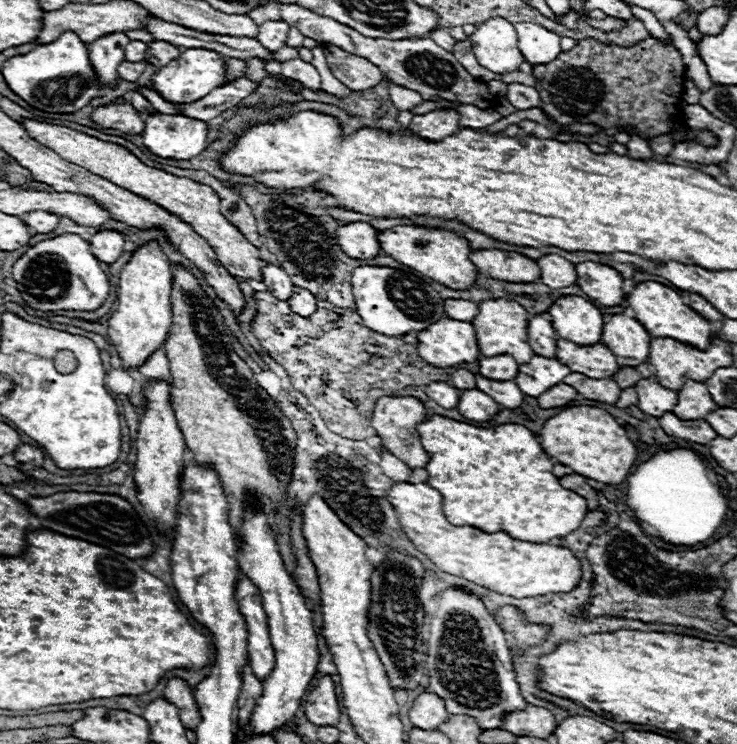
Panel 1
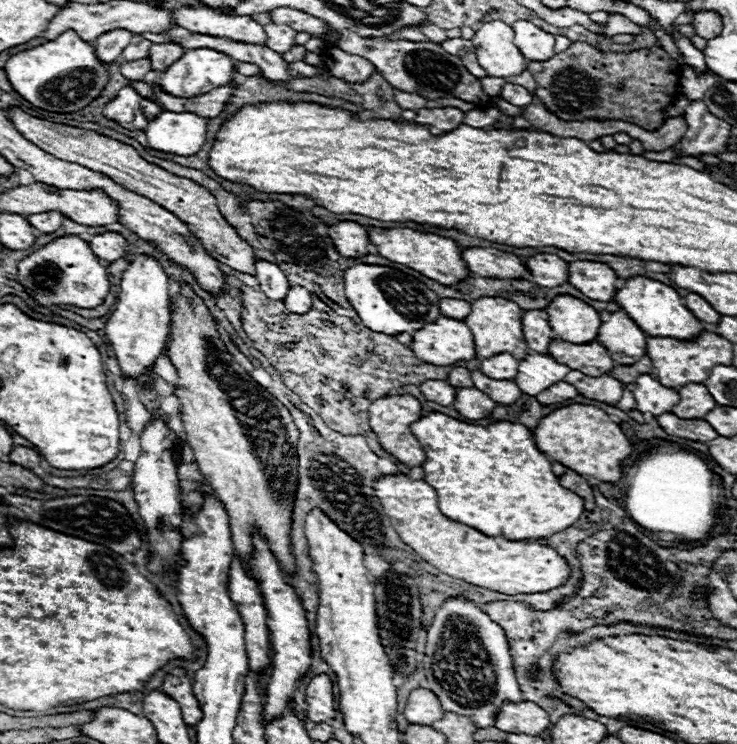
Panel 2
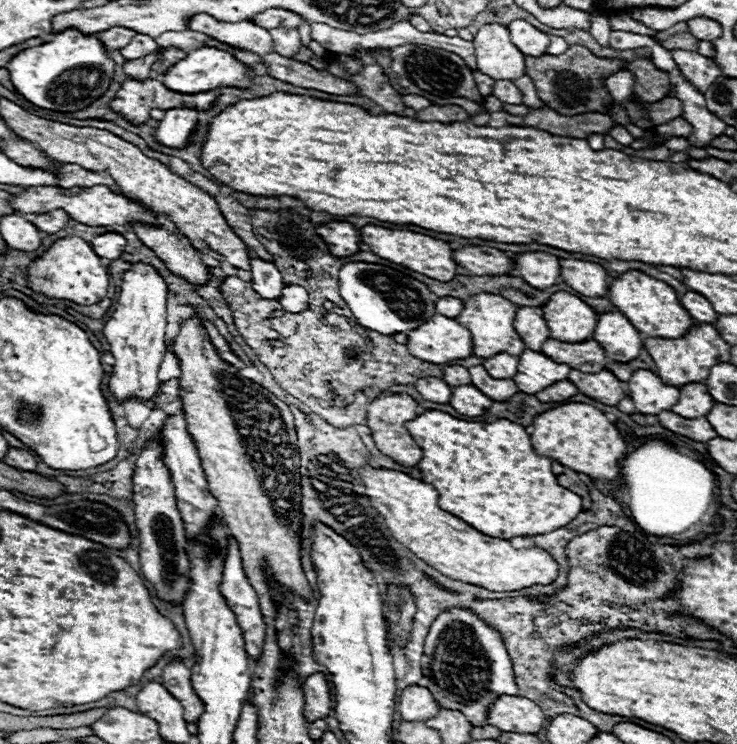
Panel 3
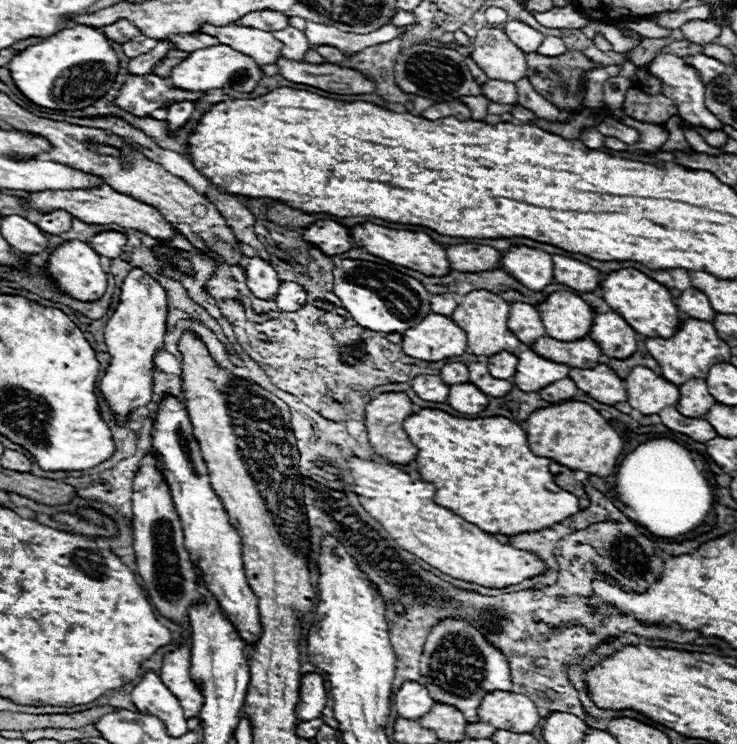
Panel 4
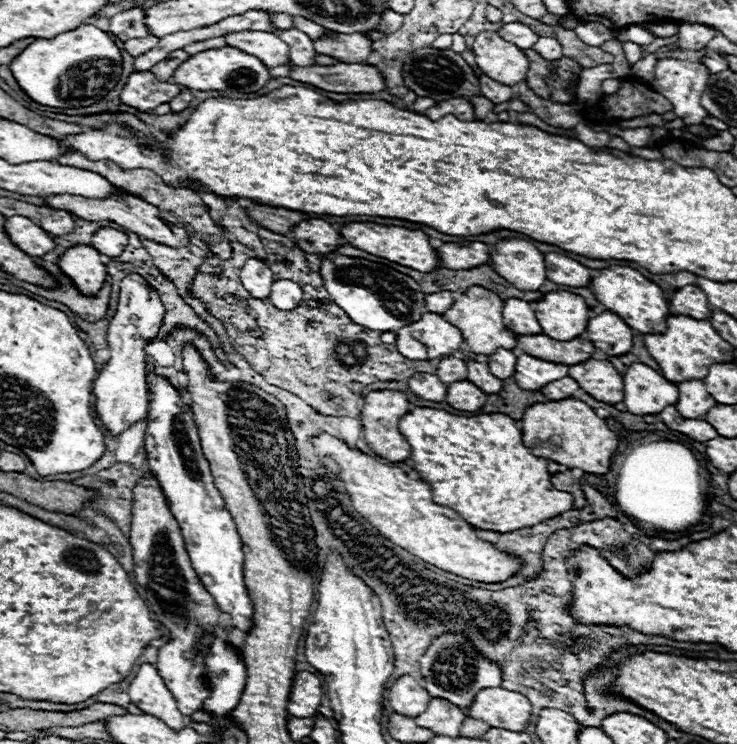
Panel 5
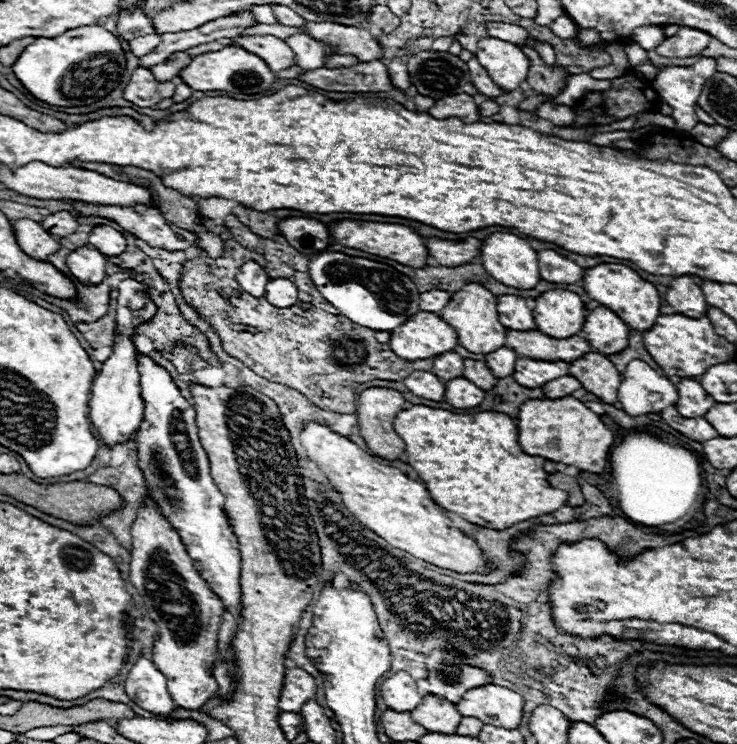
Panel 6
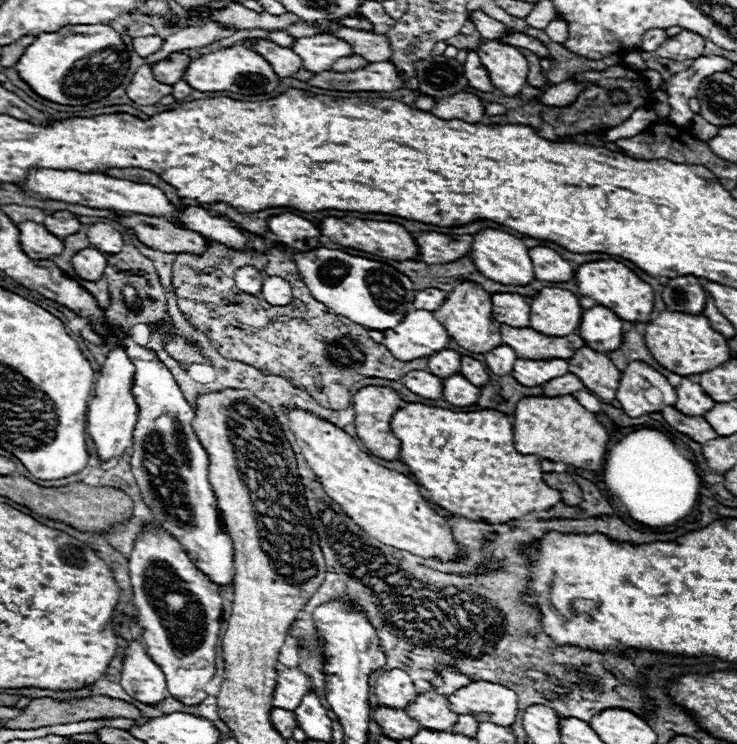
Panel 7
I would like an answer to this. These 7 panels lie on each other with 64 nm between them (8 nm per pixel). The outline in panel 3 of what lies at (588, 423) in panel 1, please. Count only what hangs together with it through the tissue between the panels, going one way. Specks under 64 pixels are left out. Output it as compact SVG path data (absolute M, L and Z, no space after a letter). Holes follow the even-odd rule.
M570 402L540 414L530 426L530 436L540 456L548 456L574 472L598 480L614 480L620 476L620 460L626 456L626 442L604 412L590 404Z

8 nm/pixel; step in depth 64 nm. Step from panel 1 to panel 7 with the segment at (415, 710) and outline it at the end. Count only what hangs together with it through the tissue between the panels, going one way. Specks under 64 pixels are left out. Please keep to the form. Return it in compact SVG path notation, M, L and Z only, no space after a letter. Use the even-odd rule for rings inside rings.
M388 670L384 672L374 686L374 694L378 696L382 706L388 708L406 708L406 704L414 702L416 688L410 680L410 676L404 670Z

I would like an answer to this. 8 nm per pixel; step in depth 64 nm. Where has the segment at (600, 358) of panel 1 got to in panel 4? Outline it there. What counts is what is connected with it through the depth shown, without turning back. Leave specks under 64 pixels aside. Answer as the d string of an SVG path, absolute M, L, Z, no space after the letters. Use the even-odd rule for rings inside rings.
M582 338L576 342L558 342L558 340L540 342L538 340L532 350L552 362L568 364L570 368L594 368L594 364L600 364L600 356L602 356L602 350L590 338Z

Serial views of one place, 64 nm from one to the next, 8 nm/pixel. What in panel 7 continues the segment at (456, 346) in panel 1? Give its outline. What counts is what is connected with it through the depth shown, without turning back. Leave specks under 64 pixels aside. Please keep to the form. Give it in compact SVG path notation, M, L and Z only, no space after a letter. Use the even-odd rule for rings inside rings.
M414 310L406 314L406 320L384 332L384 346L402 362L410 362L416 358L432 356L442 348L448 348L450 334L446 328L434 318L432 312Z

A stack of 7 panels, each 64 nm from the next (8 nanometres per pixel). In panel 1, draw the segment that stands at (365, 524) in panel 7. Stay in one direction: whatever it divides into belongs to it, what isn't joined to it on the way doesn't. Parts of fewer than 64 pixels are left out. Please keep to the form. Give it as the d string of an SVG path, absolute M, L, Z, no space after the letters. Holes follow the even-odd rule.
M398 482L390 488L388 500L394 504L400 526L408 534L410 542L448 574L514 598L572 592L582 580L582 564L568 548L516 540L506 532L488 534L474 526L450 524L442 512L442 496L428 484Z

